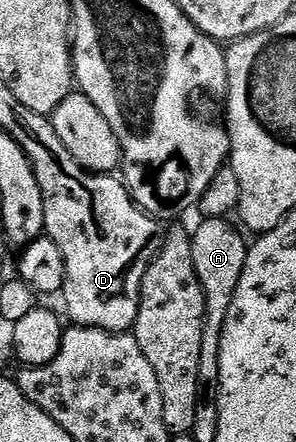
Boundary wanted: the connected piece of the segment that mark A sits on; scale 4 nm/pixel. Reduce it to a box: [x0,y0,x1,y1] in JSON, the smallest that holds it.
[192,217,247,387]

